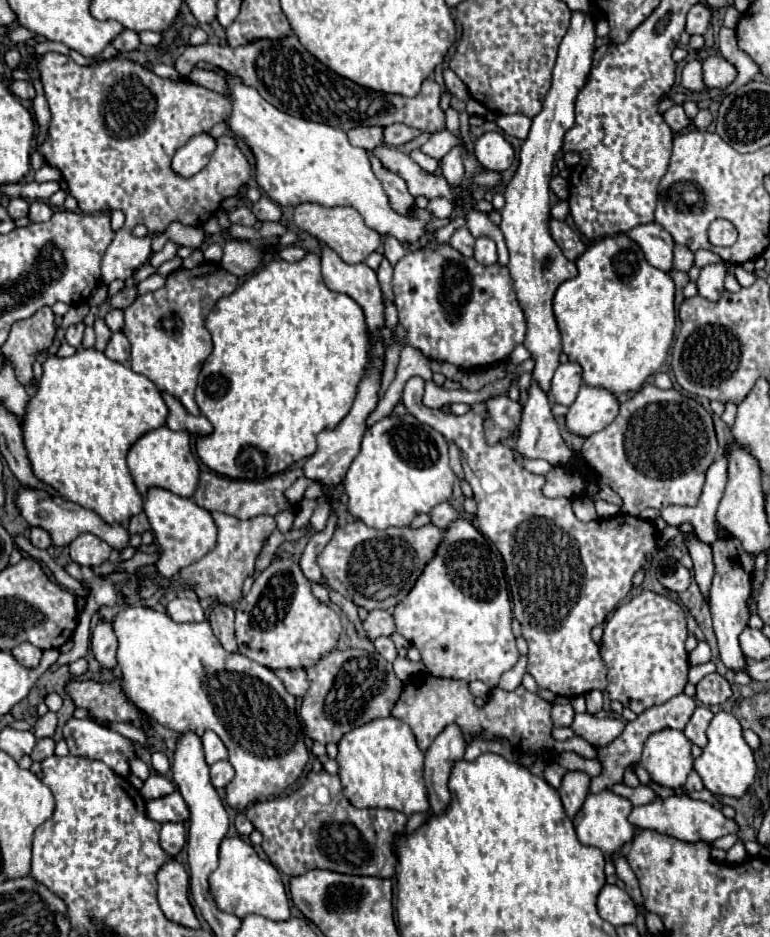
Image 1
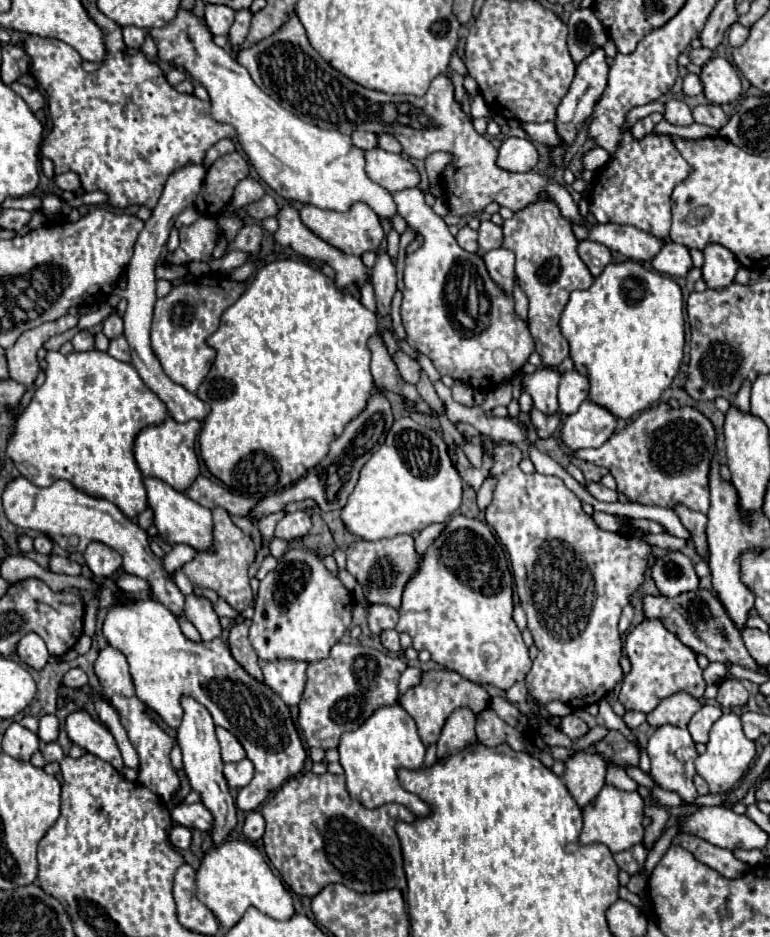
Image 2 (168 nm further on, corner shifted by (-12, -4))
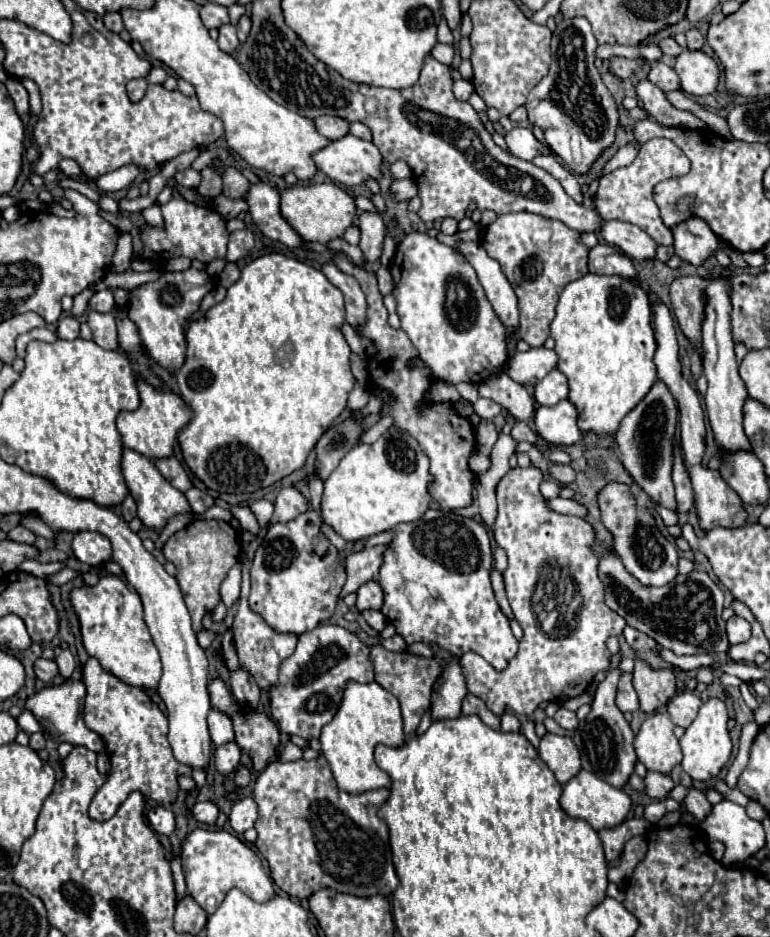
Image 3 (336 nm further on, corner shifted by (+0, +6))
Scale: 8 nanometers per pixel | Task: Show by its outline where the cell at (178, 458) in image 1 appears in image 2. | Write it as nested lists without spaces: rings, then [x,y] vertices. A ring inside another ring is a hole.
[[[167,418],[159,426],[149,426],[141,430],[135,438],[135,460],[143,478],[159,478],[179,492],[185,492],[187,488],[191,488],[191,484],[199,476],[199,458],[195,452],[199,428],[201,428],[201,422],[197,420],[179,424],[173,418]]]

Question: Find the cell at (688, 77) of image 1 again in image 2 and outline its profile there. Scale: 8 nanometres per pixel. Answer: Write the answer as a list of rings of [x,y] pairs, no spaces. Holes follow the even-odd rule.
[[[687,74],[685,82],[683,82],[683,92],[687,96],[697,96],[697,94],[703,92],[703,84],[701,84],[699,74]]]

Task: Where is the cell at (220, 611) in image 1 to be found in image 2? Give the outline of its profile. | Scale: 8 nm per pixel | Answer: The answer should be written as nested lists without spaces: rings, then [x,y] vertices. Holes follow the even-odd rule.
[[[237,620],[231,630],[229,630],[229,648],[231,648],[231,654],[233,658],[257,680],[263,680],[263,674],[261,674],[261,668],[259,668],[259,662],[257,662],[257,654],[253,650],[253,646],[249,644],[249,620]]]

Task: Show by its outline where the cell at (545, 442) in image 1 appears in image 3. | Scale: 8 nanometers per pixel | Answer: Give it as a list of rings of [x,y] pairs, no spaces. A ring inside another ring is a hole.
[[[541,346],[541,348],[531,348],[527,352],[517,352],[507,362],[505,370],[507,370],[507,374],[515,382],[535,386],[555,366],[557,366],[557,354],[555,354],[555,350],[549,350],[549,348]]]

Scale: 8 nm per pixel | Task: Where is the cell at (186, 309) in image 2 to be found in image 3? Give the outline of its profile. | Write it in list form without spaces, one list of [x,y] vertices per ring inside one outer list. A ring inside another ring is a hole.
[[[189,268],[185,272],[165,272],[155,282],[137,286],[131,292],[131,298],[127,302],[127,316],[137,326],[141,342],[145,344],[151,358],[165,370],[171,372],[173,368],[183,366],[187,350],[183,322],[199,308],[201,300],[213,286],[215,286],[213,276],[209,276],[203,270]]]

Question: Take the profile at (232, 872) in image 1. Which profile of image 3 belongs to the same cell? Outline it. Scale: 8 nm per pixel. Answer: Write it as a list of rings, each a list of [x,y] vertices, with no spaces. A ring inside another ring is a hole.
[[[195,828],[181,846],[181,866],[185,872],[187,894],[207,912],[213,914],[231,888],[239,888],[255,902],[267,902],[273,894],[273,880],[265,872],[261,858],[245,846],[237,836],[225,830]]]

